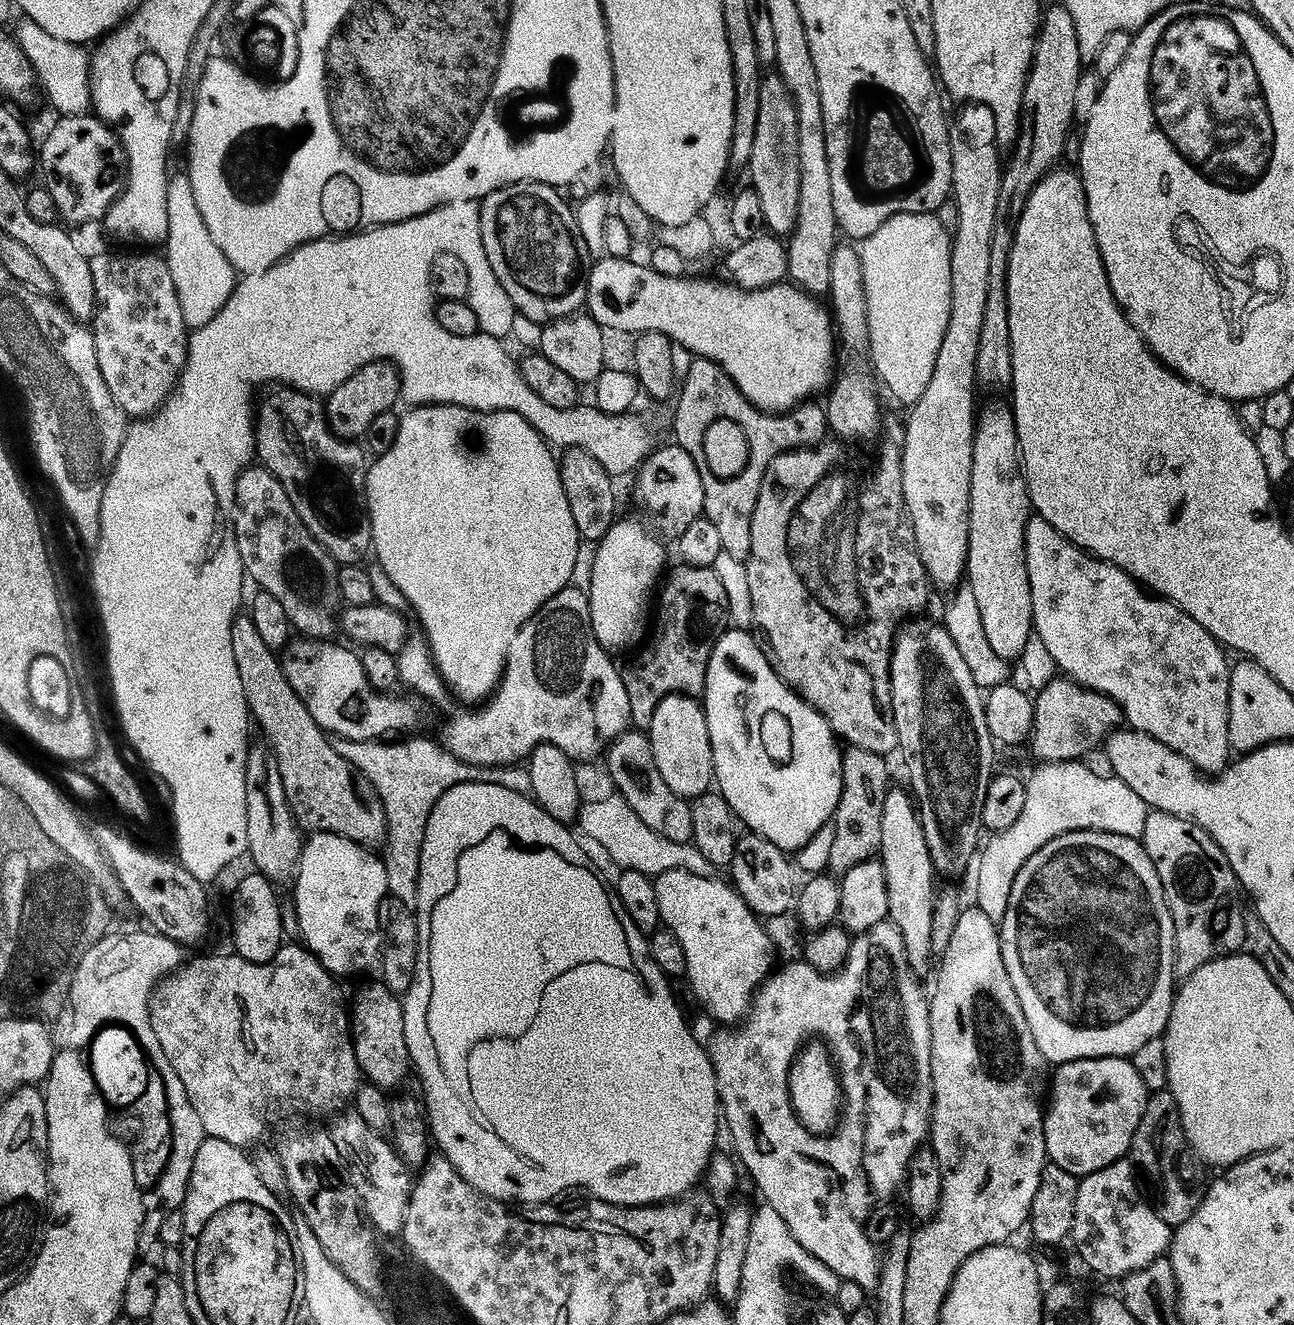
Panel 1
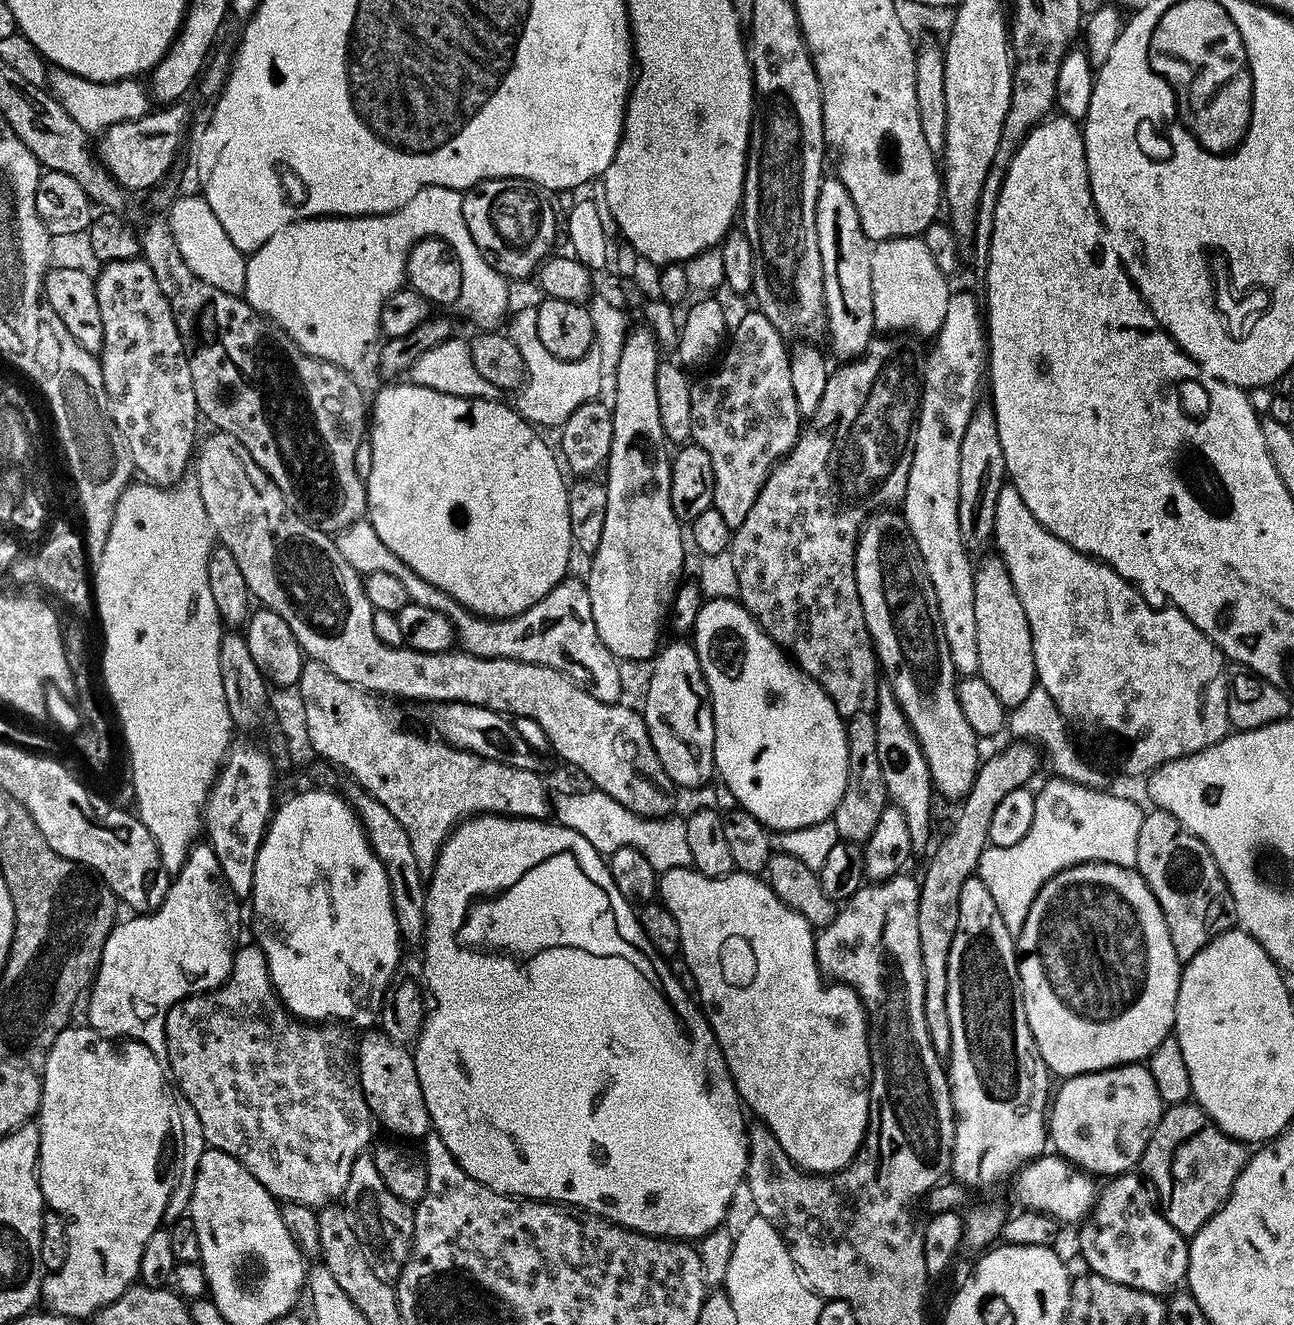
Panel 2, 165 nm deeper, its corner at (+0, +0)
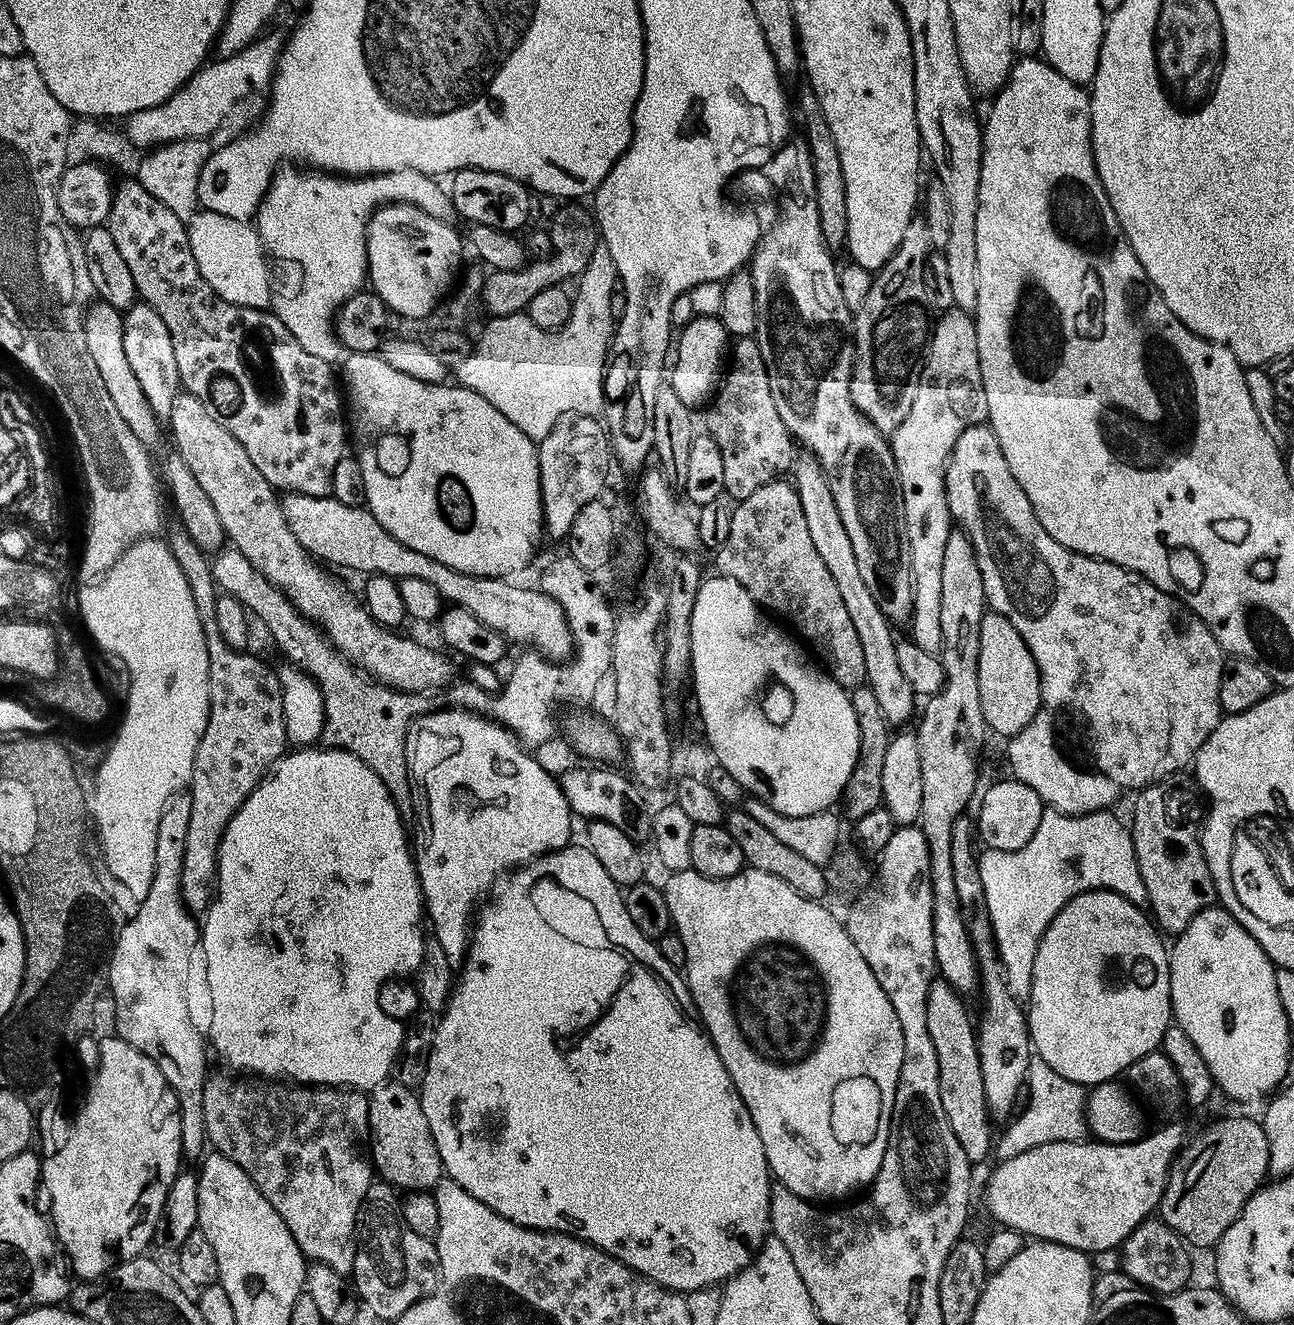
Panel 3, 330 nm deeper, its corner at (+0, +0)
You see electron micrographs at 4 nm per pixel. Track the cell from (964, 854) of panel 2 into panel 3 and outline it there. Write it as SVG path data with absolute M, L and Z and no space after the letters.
M933 979L926 994L926 1027L930 1042L938 1058L938 1098L942 1098L942 1110L946 1110L946 1122L958 1138L958 1146L966 1150L969 1161L984 1160L994 1148L994 1132L988 1126L990 1113L984 1083L982 1066L978 1058L974 1020L968 1017L961 995L945 980Z

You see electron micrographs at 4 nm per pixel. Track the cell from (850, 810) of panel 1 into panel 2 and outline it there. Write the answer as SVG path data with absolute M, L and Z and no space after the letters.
M871 712L854 714L847 717L848 730L848 777L846 790L838 802L831 820L842 840L849 840L858 845L874 834L874 826L882 815L882 810L889 807L890 797L886 790L886 778L882 778L882 762L878 762L878 738L876 737L876 717Z

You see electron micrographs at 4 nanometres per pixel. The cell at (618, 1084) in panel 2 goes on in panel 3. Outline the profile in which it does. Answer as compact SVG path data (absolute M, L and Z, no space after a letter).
M588 847L560 848L556 852L548 852L545 856L539 856L529 864L522 864L519 868L507 873L496 881L490 899L475 913L474 923L470 928L468 951L464 957L464 963L459 965L458 975L452 985L452 995L448 997L448 1005L444 1007L443 1012L439 1013L426 1078L418 1089L418 1095L422 1110L426 1114L426 1122L430 1122L430 1134L434 1134L434 1142L438 1146L440 1160L444 1163L447 1179L458 1182L458 1186L462 1186L462 1190L466 1190L466 1194L474 1194L474 1198L478 1198L478 1202L486 1202L486 1206L490 1206L490 1210L502 1214L502 1218L510 1218L510 1222L514 1222L518 1226L536 1228L540 1232L566 1232L569 1236L577 1236L579 1240L585 1240L586 1243L600 1248L606 1254L618 1258L634 1271L641 1272L647 1280L653 1280L655 1284L661 1284L672 1292L689 1294L688 1292L696 1292L699 1288L708 1288L711 1284L718 1283L719 1280L719 1284L731 1280L736 1273L755 1259L770 1232L768 1215L770 1214L770 1194L774 1187L774 1180L768 1171L766 1154L762 1150L762 1138L758 1138L758 1130L750 1118L750 1110L746 1110L714 1042L708 1037L708 1031L700 1022L700 1012L696 1009L691 994L688 993L685 977L678 971L677 965L675 968L656 948L659 947L653 941L645 938L642 930L638 930L638 926L634 926L630 914L626 914L624 892L620 885L614 882L614 878L610 878L610 874L606 874L602 862L598 862L598 858L594 858L594 854Z

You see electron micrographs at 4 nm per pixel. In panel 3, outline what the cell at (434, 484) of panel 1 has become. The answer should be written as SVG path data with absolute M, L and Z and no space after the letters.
M353 352L345 355L344 376L342 372L342 384L346 389L346 412L350 417L350 428L356 431L360 439L360 480L364 483L364 496L366 507L382 522L382 526L394 538L398 538L406 546L426 554L430 558L438 558L448 568L459 572L468 572L471 576L503 577L504 572L516 572L524 568L532 560L540 539L545 539L545 522L543 508L543 494L540 489L539 454L537 441L530 439L502 410L494 410L482 394L478 394L469 388L453 386L451 383L427 384L421 380L410 378L410 374L402 374L395 366L388 366L379 354Z

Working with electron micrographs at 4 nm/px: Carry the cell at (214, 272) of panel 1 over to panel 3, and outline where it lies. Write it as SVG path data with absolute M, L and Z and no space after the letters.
M197 210L192 213L186 224L190 250L194 254L194 262L198 266L202 278L226 302L247 308L267 309L274 295L274 280L268 272L269 257L264 251L264 244L260 241L260 234L251 223L226 218L217 212Z

